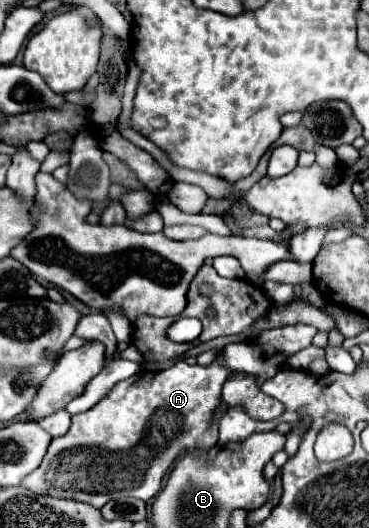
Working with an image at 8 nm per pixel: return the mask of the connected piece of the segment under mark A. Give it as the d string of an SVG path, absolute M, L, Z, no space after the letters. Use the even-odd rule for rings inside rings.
M293 324L293 326L273 328L273 330L261 332L253 342L227 344L209 368L207 366L203 368L199 364L189 366L187 362L179 360L167 370L161 370L161 372L145 370L115 384L113 390L97 406L93 406L91 410L83 414L73 416L73 424L67 430L67 434L51 440L51 446L41 466L23 480L23 486L35 494L71 498L77 502L87 502L95 508L101 508L109 500L117 500L123 496L141 498L143 502L153 500L161 490L163 476L183 452L209 450L217 444L217 428L213 426L213 418L219 406L219 394L221 394L223 382L231 374L237 374L237 372L251 374L257 378L257 382L271 378L287 364L287 360L295 352L307 348L315 334L317 334L317 328L311 324Z

